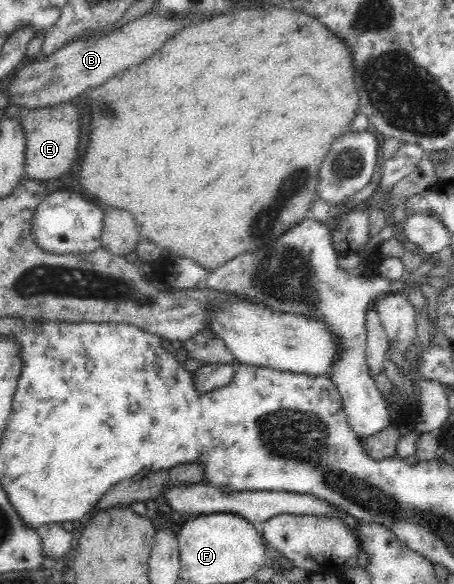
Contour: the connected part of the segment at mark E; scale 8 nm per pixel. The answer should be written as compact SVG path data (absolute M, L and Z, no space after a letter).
M74 103L27 109L19 119L23 127L24 176L34 181L47 182L65 174L77 158L79 144L79 112Z

